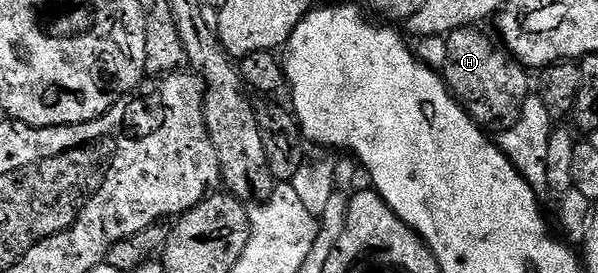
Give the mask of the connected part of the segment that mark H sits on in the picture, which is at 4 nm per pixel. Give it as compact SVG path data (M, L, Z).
M475 26L463 27L446 35L445 68L441 74L448 89L462 100L474 122L490 133L500 134L520 119L524 100L531 94L530 73L504 47L479 30L482 29Z

